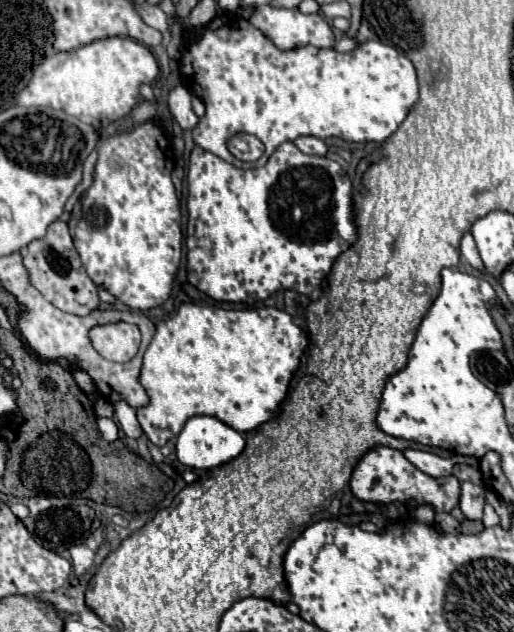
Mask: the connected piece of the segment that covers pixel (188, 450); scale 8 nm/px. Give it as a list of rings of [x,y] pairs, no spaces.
[[[198,415],[198,417],[188,419],[184,429],[180,431],[180,435],[176,439],[176,455],[178,455],[180,463],[184,463],[186,467],[198,469],[198,471],[208,471],[208,469],[214,469],[214,467],[224,465],[224,463],[232,461],[234,457],[238,457],[238,453],[242,453],[244,445],[246,445],[244,435],[238,433],[236,429],[232,429],[230,425],[222,423],[216,417]]]

